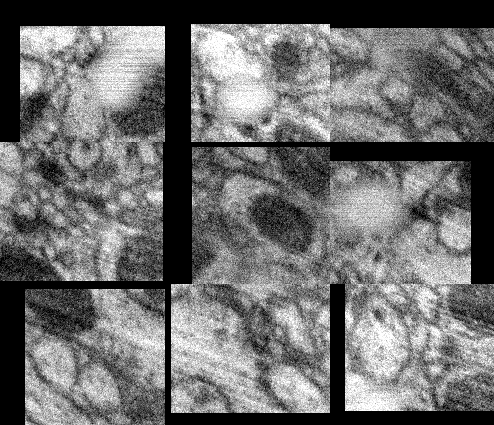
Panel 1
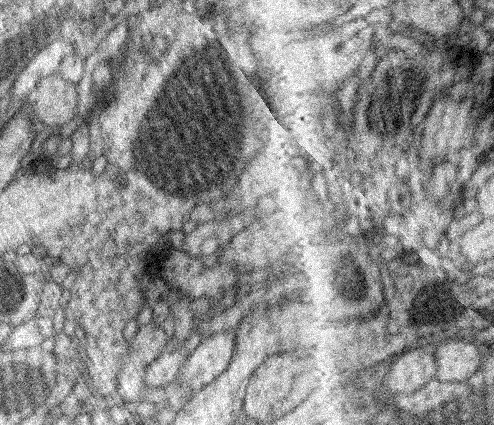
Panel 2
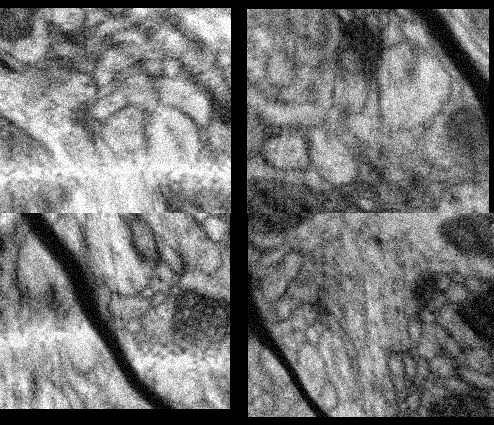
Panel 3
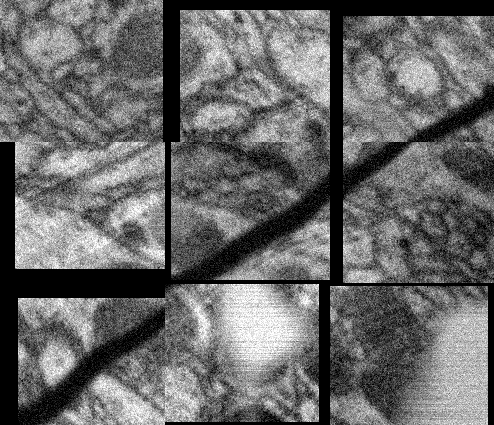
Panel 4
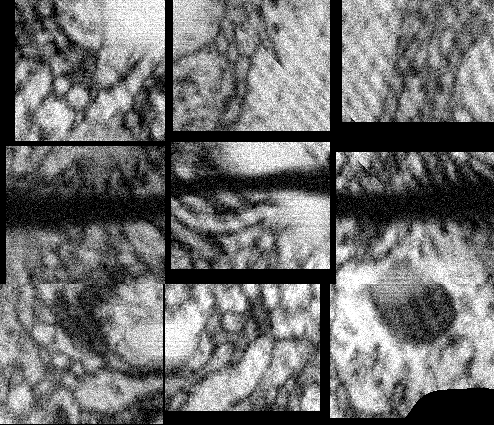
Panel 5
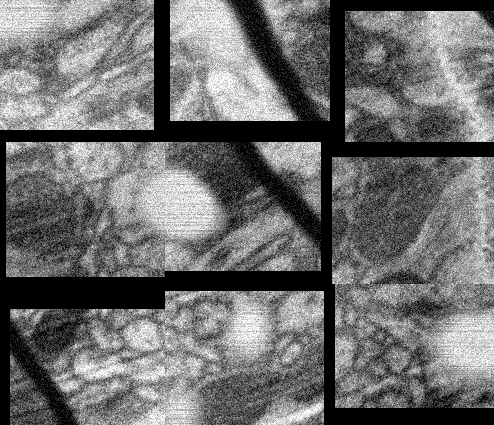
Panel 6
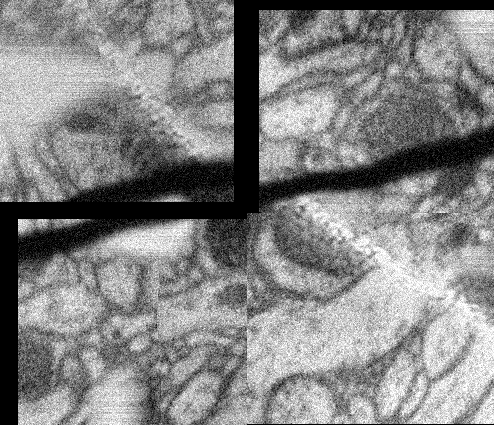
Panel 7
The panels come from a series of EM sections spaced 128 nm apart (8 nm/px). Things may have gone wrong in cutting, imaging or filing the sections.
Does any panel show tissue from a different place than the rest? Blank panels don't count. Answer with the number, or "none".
5

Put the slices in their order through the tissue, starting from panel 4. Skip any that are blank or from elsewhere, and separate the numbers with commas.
4, 6, 7, 1, 2, 3

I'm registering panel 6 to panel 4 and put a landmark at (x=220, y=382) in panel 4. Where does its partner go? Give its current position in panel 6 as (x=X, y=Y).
(x=421, y=260)

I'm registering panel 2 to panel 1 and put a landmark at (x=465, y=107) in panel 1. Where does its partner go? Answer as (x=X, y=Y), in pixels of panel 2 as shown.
(x=23, y=56)

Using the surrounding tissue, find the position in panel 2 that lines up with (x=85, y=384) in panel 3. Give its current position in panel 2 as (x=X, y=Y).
(x=432, y=232)

